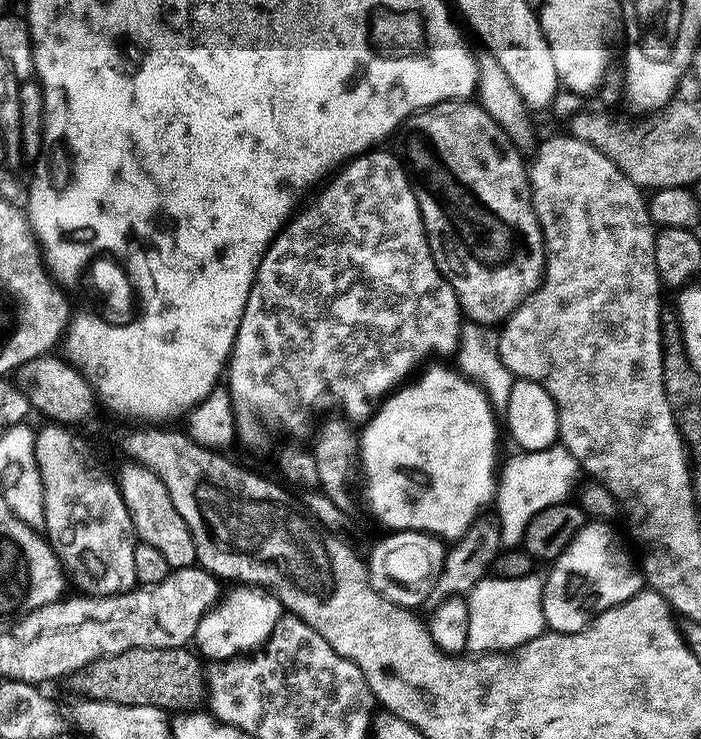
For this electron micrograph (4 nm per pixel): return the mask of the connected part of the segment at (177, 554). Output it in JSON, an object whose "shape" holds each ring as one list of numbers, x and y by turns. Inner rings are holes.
{"shape":[[135,462,125,463,125,468,118,475,120,493,126,502,126,510,132,515,132,527,143,543,155,546,163,554,169,569,190,568,196,564,196,547,194,538,190,538,190,530,178,510,174,510,174,502,170,502,170,494,162,482,148,468]]}

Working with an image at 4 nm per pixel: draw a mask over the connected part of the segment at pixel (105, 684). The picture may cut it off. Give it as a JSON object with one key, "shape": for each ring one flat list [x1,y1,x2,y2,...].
{"shape":[[187,647,182,648,135,648,126,650,122,654,107,656,101,660,90,662,81,672,77,672,74,677,74,683,81,688,85,697,94,700,105,700,115,704,125,704,126,706,138,706,139,708,155,708,165,710,164,708,180,708,176,710,192,710,197,707,196,699,209,699,208,678,206,668,200,665,202,663,199,655,188,653]]}

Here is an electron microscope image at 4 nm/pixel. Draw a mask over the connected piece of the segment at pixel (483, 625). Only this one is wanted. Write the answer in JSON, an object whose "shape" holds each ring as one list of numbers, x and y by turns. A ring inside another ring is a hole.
{"shape":[[493,575,480,581,478,590,467,593,468,647,472,654,508,654,530,643,545,631,544,580,539,575,506,578]]}

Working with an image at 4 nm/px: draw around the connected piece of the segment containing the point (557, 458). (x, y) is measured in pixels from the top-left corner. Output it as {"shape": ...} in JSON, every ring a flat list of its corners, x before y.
{"shape":[[562,446,543,448,537,452,521,451,520,456,512,456,508,465,503,465,498,476,498,491,494,497,494,508,500,511,498,527,500,543,505,549,515,549,523,545,528,523,537,514,555,504,563,504,569,499,576,484,578,465,576,459]]}

